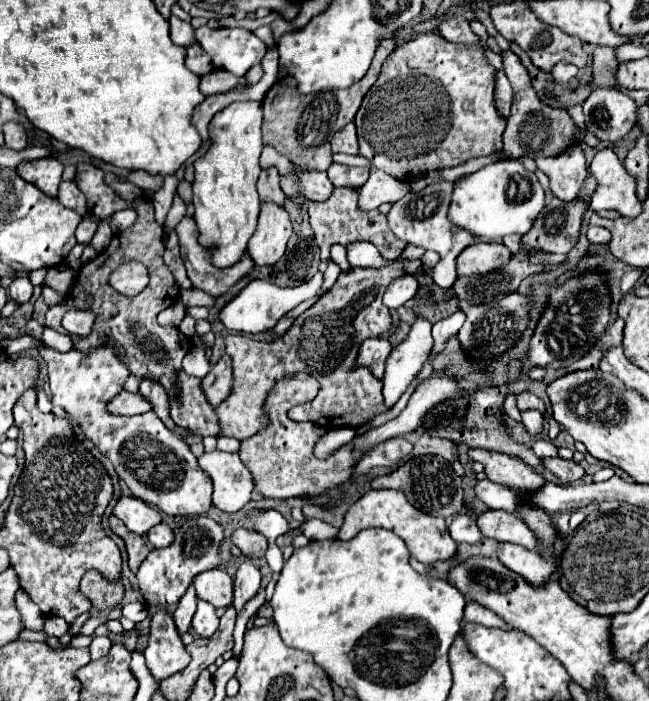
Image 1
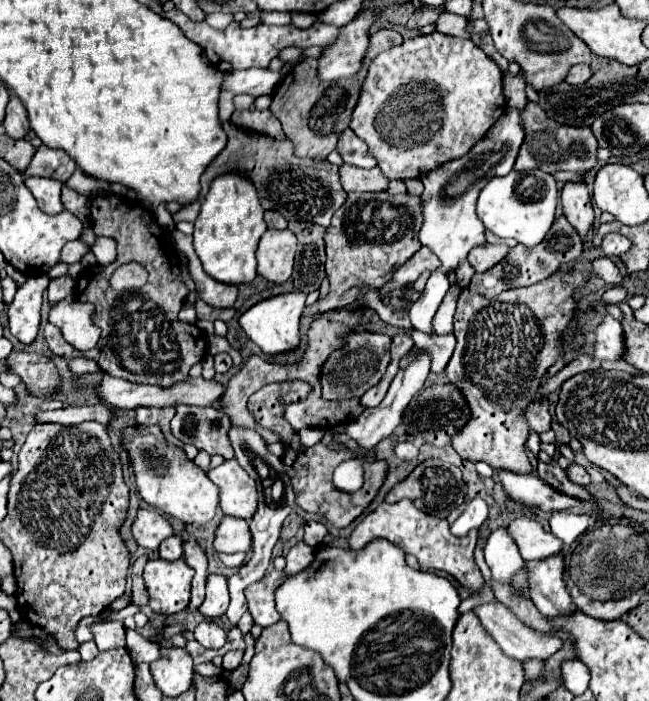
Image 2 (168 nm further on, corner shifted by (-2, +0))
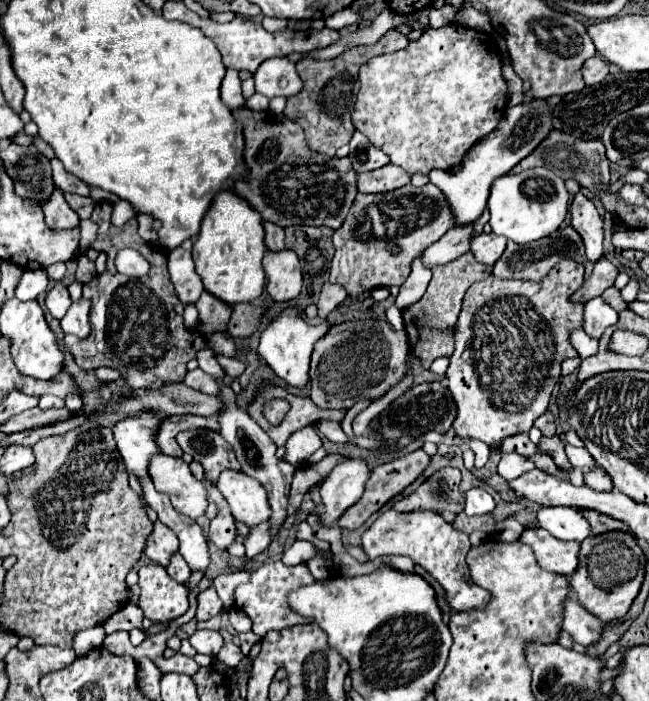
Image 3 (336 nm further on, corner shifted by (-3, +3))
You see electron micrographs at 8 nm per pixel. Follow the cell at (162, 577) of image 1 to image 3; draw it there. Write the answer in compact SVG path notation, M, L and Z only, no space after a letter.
M144 564L138 570L140 586L140 608L152 622L170 622L188 610L188 588L186 584L168 578L168 572L160 564Z

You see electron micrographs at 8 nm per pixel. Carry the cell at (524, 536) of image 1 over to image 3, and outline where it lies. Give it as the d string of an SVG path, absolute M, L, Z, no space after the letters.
M526 528L520 536L520 542L532 548L536 562L548 572L570 576L576 570L580 550L578 542L558 540L544 528Z

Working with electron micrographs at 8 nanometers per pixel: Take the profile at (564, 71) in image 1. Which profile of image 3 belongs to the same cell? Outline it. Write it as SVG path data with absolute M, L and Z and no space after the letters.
M598 56L588 58L584 62L584 66L582 66L582 76L584 76L584 82L588 86L602 82L606 78L606 74L608 74L608 64L602 58L598 58Z

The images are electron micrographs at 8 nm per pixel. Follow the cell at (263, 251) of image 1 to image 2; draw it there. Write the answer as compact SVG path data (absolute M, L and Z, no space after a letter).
M265 231L257 249L257 271L271 283L285 283L295 265L297 237L291 231Z

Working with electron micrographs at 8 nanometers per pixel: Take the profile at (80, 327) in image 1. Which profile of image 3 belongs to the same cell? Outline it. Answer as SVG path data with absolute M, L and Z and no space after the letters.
M86 298L76 300L66 316L60 320L60 326L64 332L74 334L78 338L88 338L90 334L90 322L88 322L88 312L90 312L90 302Z

